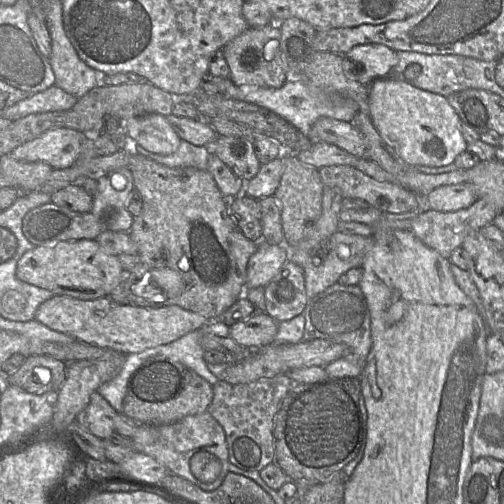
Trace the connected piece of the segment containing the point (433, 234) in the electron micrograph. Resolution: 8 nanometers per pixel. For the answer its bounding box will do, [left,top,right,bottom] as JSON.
[410,198,500,258]

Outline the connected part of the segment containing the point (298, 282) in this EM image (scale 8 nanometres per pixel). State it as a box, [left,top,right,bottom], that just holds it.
[264,261,308,323]

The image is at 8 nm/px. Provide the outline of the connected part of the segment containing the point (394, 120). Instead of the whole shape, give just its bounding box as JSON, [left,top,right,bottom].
[368,78,466,167]

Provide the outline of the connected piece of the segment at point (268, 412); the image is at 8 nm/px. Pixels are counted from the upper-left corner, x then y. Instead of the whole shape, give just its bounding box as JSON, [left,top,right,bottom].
[208,374,296,471]

